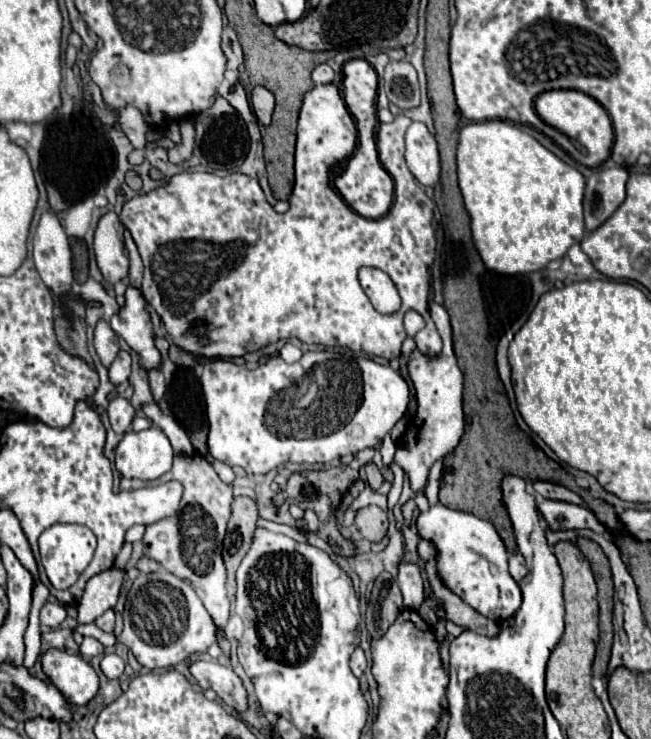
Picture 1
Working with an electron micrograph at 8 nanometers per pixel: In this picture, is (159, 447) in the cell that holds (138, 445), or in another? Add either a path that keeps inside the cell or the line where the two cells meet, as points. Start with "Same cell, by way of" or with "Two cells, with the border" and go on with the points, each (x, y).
Same cell, by way of (153, 441)

